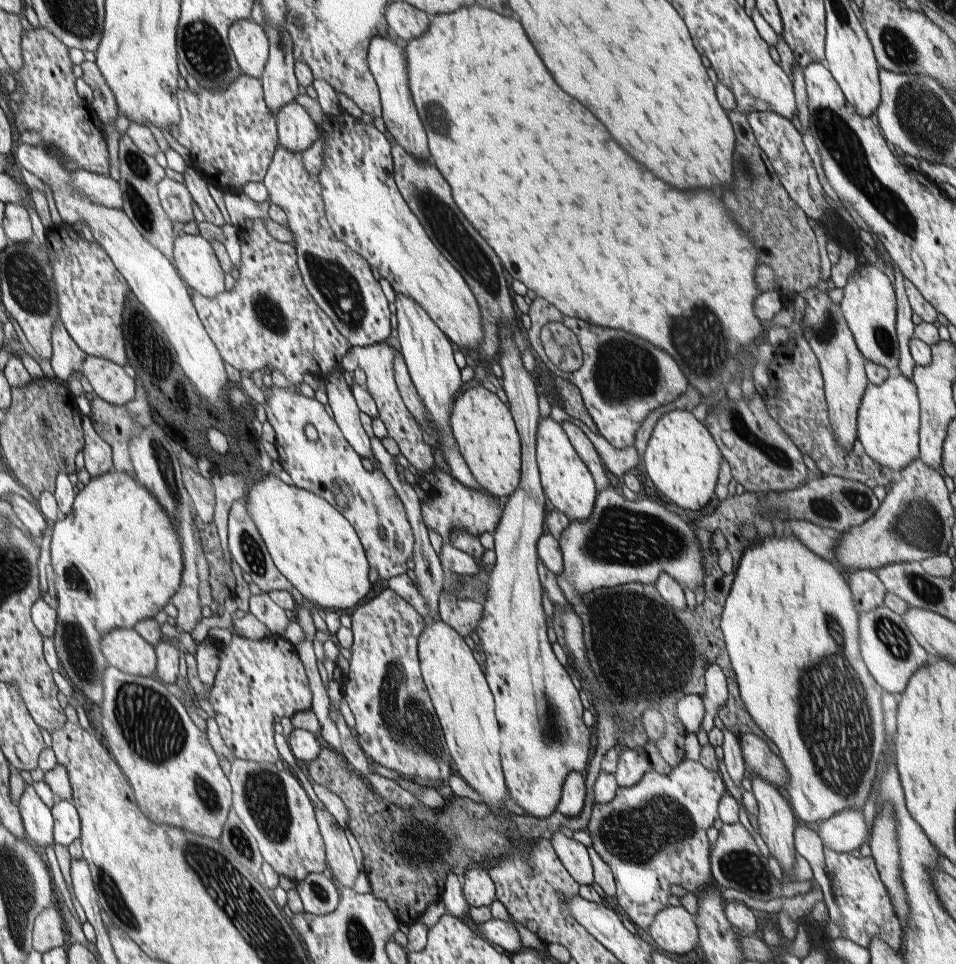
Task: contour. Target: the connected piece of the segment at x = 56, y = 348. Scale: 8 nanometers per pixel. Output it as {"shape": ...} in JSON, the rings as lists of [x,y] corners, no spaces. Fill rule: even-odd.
{"shape":[[[58,320],[53,328],[53,356],[51,366],[55,376],[60,380],[68,380],[80,372],[87,354],[78,346],[77,341],[69,335],[63,322]]]}

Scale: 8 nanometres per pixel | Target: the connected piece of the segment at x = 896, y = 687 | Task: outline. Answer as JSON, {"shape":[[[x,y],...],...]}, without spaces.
{"shape":[[[885,604],[867,613],[859,614],[859,643],[864,662],[872,672],[874,680],[884,691],[897,695],[909,683],[909,678],[920,668],[926,667],[933,658],[915,639],[902,615],[890,610]]]}

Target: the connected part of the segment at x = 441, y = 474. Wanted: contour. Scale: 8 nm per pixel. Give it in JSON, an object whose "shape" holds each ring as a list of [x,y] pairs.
{"shape":[[[435,468],[434,475],[438,478],[438,484],[432,486],[429,503],[419,501],[424,522],[429,530],[440,533],[444,543],[450,543],[454,531],[468,531],[474,536],[480,536],[484,532],[494,533],[500,523],[505,504],[504,501],[486,491],[468,488],[453,475],[440,468]]]}

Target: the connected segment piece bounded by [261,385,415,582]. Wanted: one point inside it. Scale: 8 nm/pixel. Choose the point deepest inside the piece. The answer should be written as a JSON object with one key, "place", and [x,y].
{"place":[329,467]}

